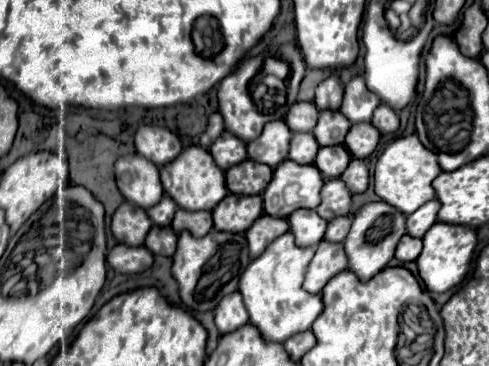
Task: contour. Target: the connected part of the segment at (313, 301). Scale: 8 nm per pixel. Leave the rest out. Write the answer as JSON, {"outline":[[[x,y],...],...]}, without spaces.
{"outline":[[[291,230],[277,236],[267,244],[265,252],[253,258],[239,280],[239,292],[243,294],[243,302],[251,316],[251,324],[255,324],[261,334],[271,342],[285,342],[287,338],[305,332],[311,328],[315,318],[323,310],[321,296],[313,296],[303,288],[303,272],[309,260],[313,258],[313,248],[301,248],[295,244]]]}

